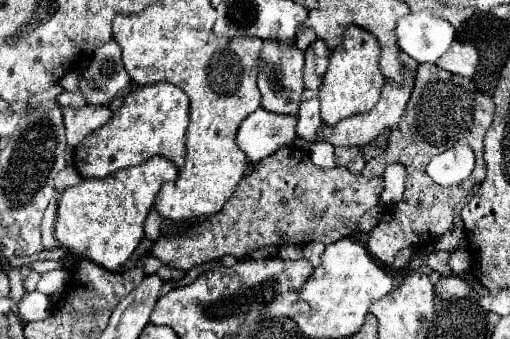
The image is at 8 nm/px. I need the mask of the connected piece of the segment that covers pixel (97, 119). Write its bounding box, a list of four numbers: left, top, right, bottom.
[62,105,112,147]

